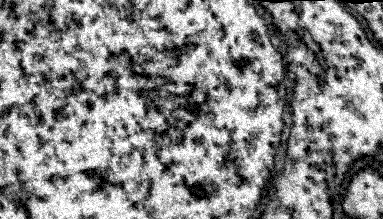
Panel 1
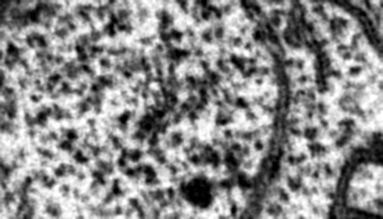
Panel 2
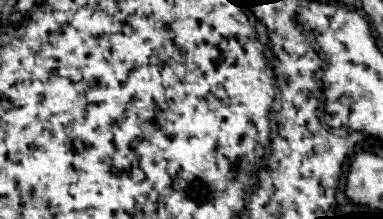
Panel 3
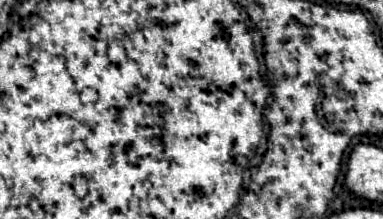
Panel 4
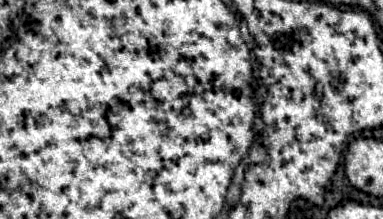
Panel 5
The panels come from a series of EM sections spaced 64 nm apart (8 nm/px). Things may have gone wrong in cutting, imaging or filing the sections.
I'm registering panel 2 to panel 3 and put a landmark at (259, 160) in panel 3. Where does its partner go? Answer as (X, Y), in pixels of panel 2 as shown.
(259, 160)

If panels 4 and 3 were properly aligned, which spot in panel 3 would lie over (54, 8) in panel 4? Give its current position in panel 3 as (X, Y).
(54, 8)

